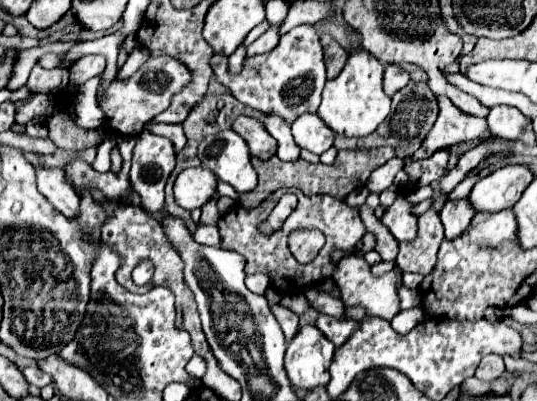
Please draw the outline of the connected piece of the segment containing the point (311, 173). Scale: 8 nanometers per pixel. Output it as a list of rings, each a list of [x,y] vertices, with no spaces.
[[[376,147],[376,149],[346,149],[346,151],[338,151],[338,157],[332,165],[324,165],[324,163],[308,163],[304,159],[296,159],[292,163],[288,161],[280,161],[274,157],[262,161],[258,157],[252,157],[252,165],[258,173],[258,187],[250,193],[244,193],[240,197],[240,205],[244,207],[256,207],[260,205],[272,191],[280,189],[280,187],[298,187],[300,191],[304,191],[304,195],[316,195],[316,193],[328,193],[334,195],[336,199],[344,199],[350,191],[360,189],[366,185],[366,179],[370,177],[370,173],[384,165],[388,159],[394,157],[394,149],[392,147]]]

